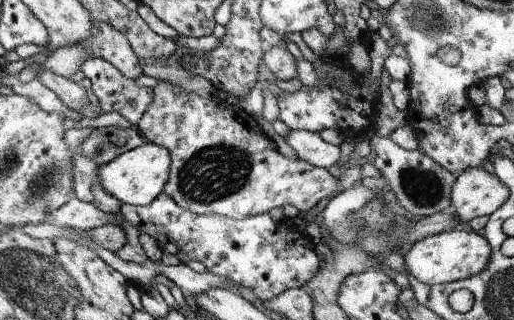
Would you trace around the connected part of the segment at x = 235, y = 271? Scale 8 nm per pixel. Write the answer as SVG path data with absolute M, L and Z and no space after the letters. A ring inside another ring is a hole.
M165 191L149 205L133 206L121 205L121 215L139 229L139 233L146 233L158 242L162 251L175 255L183 264L190 261L201 262L207 271L215 275L223 275L242 287L251 289L261 301L270 301L289 289L303 288L303 285L319 271L322 257L316 250L309 247L309 240L305 233L299 233L297 225L287 218L276 223L271 219L269 212L234 219L218 214L193 214L191 211L182 209Z

